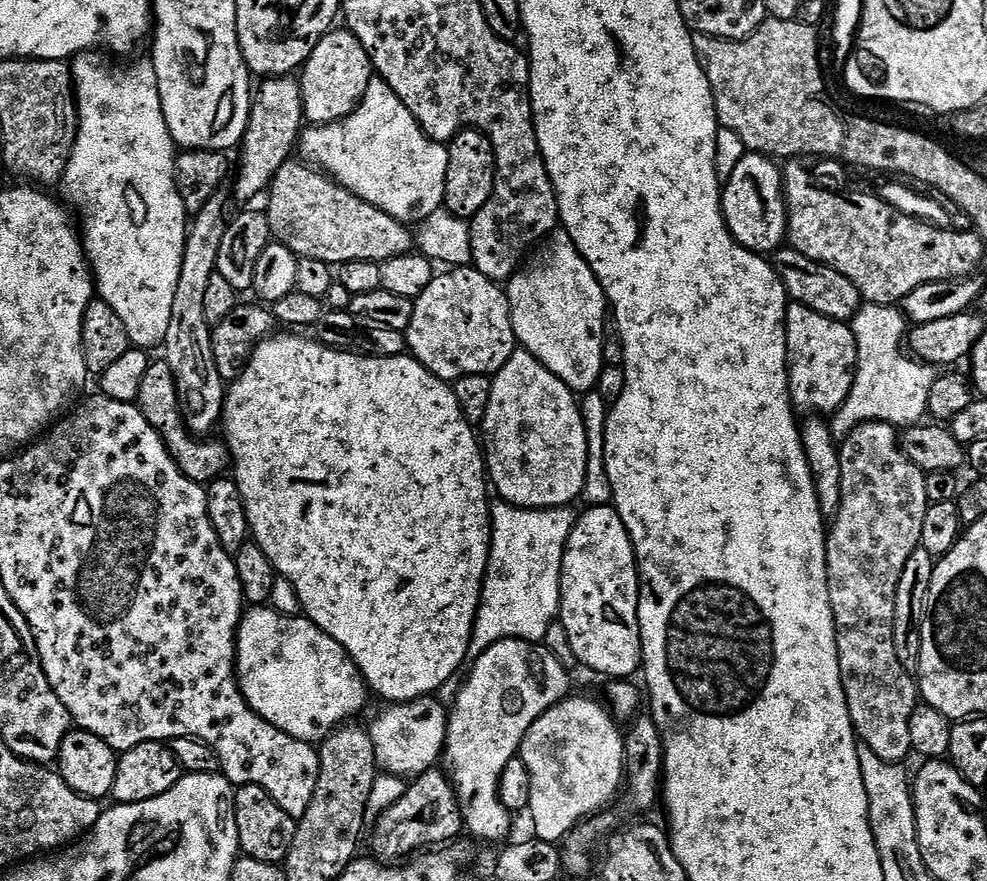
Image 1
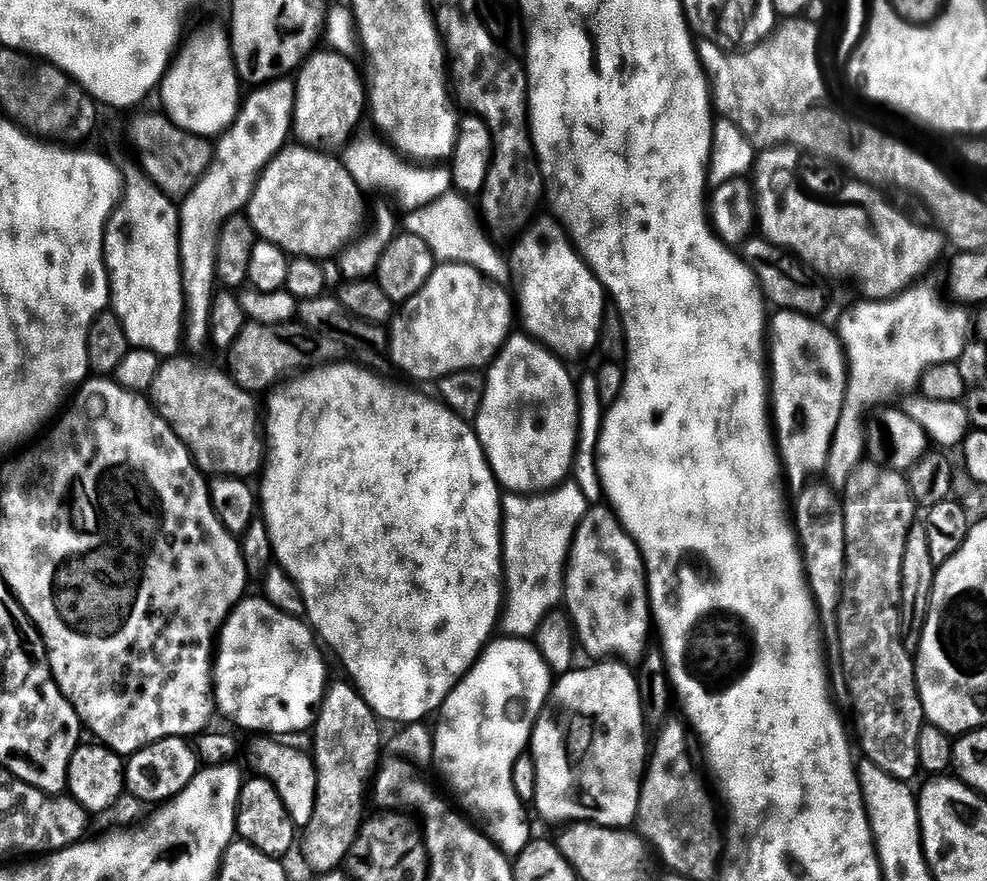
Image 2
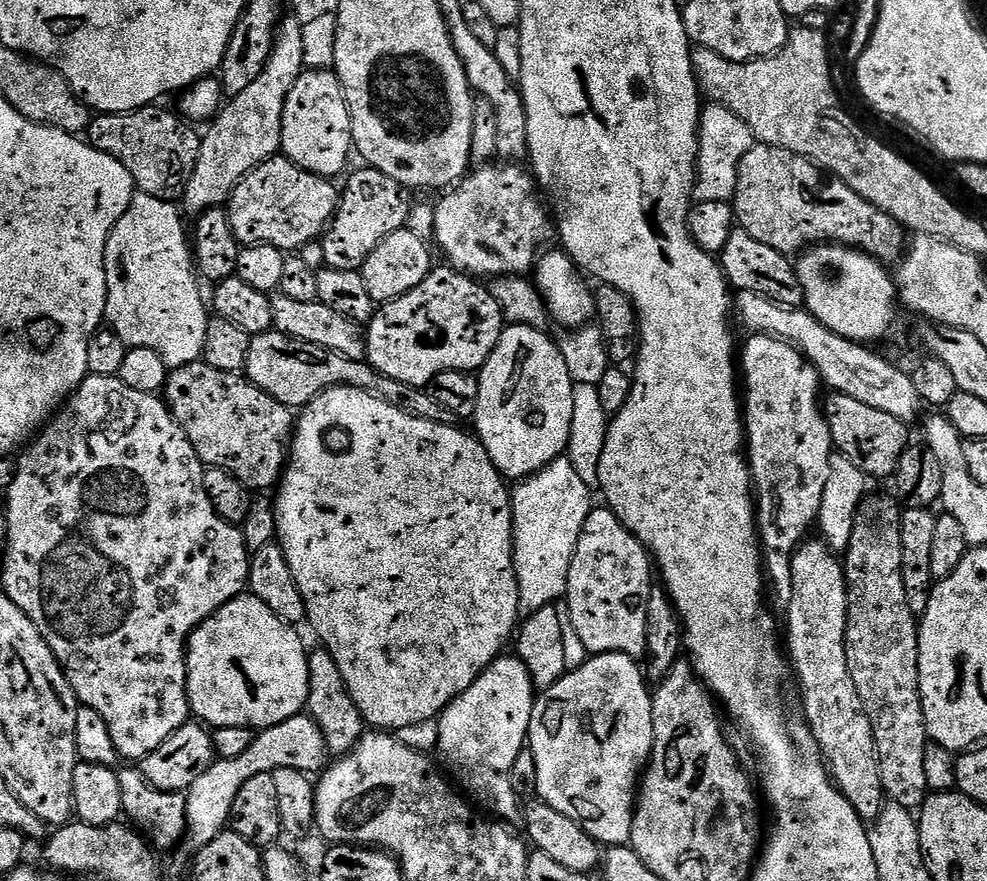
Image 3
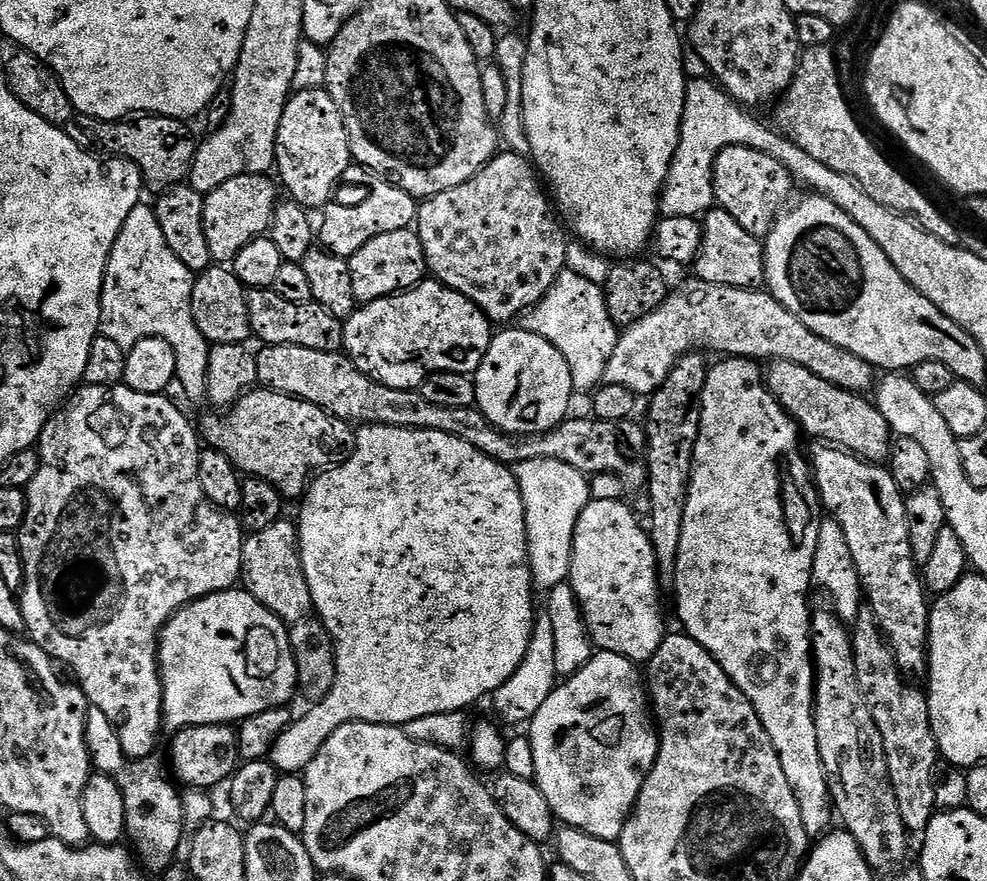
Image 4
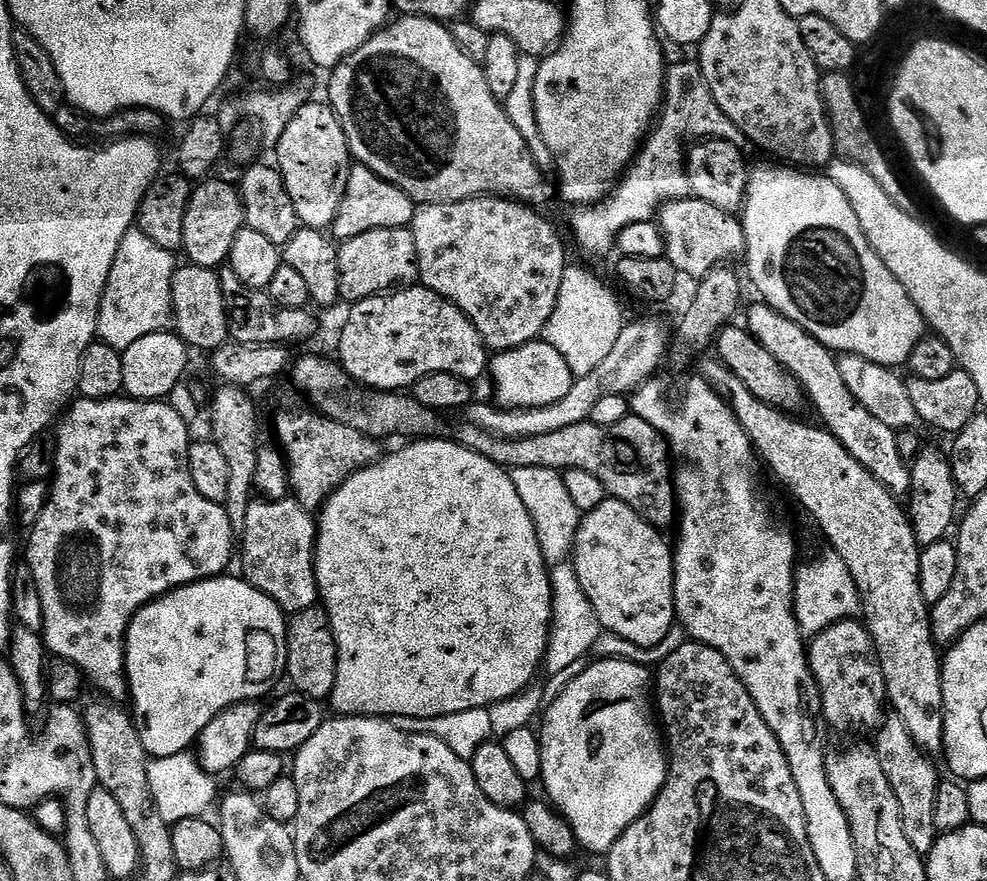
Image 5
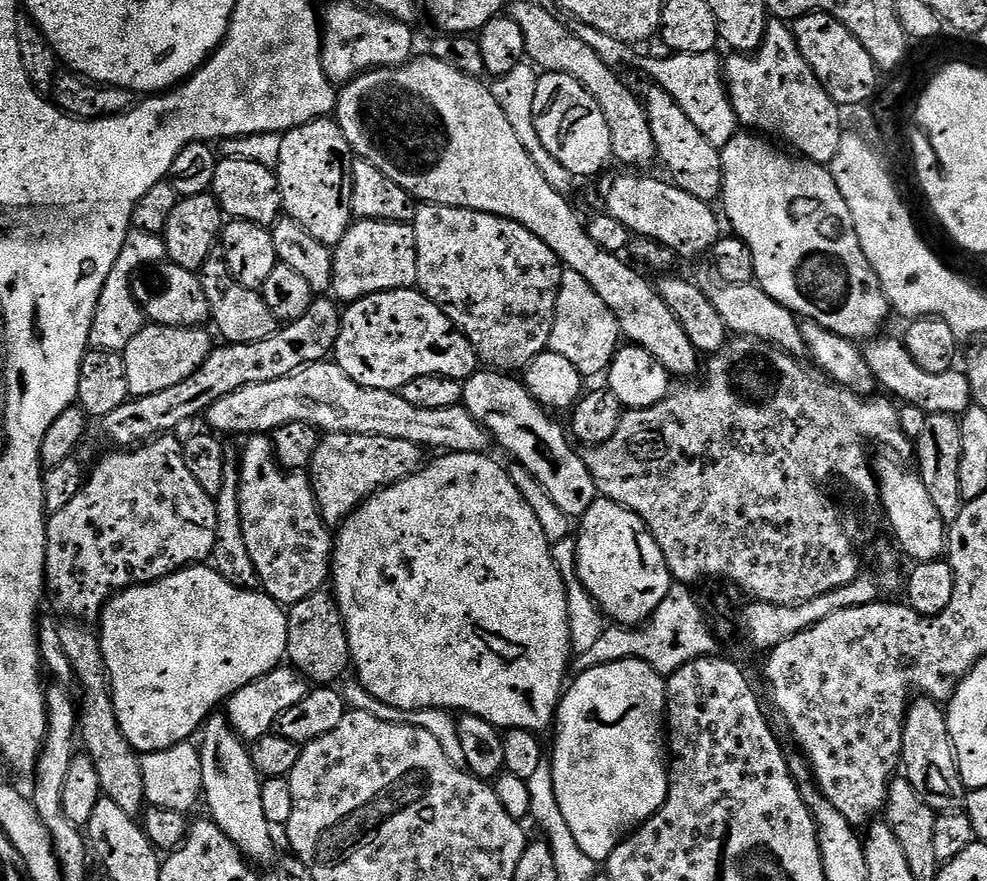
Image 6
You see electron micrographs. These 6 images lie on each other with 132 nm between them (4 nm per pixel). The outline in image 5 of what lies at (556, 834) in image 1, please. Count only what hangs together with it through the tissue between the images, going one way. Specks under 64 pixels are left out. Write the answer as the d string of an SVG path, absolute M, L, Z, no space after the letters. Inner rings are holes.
M600 660L597 664L590 665L585 672L579 672L577 671L571 677L573 680L565 686L564 693L552 705L549 706L548 704L546 711L543 713L543 716L545 715L544 729L541 727L538 732L540 745L542 746L542 770L540 774L542 785L544 784L545 790L548 791L549 797L547 796L547 799L554 805L555 811L563 816L572 827L572 834L576 838L577 845L581 849L585 848L588 852L607 854L614 846L614 842L618 842L621 834L655 802L656 796L668 780L669 759L666 755L665 741L662 739L661 725L654 715L654 696L650 691L650 672L647 672L642 665L635 664L632 660Z

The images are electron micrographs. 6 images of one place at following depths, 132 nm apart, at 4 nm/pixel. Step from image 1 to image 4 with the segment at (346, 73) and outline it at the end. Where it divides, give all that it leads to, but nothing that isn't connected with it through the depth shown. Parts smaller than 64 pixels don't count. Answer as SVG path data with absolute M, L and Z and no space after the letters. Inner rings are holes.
M323 87L293 91L284 107L276 139L275 171L289 197L309 210L323 209L333 199L344 171L353 163L342 114L334 98Z

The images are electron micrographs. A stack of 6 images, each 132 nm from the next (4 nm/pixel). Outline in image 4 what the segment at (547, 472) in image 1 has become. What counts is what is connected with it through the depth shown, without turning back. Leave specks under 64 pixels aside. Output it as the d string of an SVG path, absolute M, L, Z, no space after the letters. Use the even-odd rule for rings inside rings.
M508 326L497 331L474 379L476 407L495 428L506 434L537 436L569 419L568 407L574 399L570 366L566 366L566 358L546 338L530 334L525 328Z

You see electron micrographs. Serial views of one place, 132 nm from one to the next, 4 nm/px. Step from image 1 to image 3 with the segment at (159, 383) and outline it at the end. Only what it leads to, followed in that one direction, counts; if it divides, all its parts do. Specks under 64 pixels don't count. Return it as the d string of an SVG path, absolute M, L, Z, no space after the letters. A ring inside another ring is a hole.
M203 362L171 369L168 373L168 381L162 389L162 396L173 418L178 421L184 433L190 438L190 446L194 446L198 458L205 466L221 468L234 474L234 478L238 478L238 482L242 482L250 490L275 489L279 485L290 455L294 431L293 409L270 398L270 394L254 386L247 375L214 370L214 366Z

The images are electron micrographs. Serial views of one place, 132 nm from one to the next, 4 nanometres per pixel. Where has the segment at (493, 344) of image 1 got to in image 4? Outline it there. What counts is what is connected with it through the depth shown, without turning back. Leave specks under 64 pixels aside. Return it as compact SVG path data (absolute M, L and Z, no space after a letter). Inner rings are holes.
M425 278L415 288L400 292L397 296L387 296L378 302L370 302L357 307L344 321L343 351L374 382L398 390L411 392L419 389L422 381L432 372L466 372L475 374L480 369L482 358L494 335L494 325L484 311L470 298L447 288L435 278Z

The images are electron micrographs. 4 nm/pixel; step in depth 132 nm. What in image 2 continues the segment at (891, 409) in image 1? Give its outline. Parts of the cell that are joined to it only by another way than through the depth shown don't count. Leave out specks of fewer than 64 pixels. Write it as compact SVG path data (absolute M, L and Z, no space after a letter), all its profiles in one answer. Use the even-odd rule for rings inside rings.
M913 286L892 300L861 299L861 304L846 309L840 316L838 335L844 346L844 355L848 357L848 389L842 406L842 418L838 418L838 430L834 430L826 469L827 483L837 490L843 490L850 474L862 462L861 457L856 455L866 448L864 419L868 412L875 413L885 406L895 405L896 399L907 392L915 393L920 387L920 379L926 370L930 370L930 366L959 361L959 356L964 352L964 327L970 324L970 316L964 313L967 311L960 306L946 308L930 289L920 287Z

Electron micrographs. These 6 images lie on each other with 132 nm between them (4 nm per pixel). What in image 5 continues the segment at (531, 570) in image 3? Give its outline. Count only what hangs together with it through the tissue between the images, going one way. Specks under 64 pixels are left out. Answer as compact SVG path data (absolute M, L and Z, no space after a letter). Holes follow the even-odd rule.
M534 466L511 469L510 475L514 482L514 490L518 490L518 498L522 498L534 522L534 530L538 534L538 546L542 546L542 558L550 566L569 563L572 547L576 545L582 514L578 506L574 506L570 494L566 491L563 475L549 468Z

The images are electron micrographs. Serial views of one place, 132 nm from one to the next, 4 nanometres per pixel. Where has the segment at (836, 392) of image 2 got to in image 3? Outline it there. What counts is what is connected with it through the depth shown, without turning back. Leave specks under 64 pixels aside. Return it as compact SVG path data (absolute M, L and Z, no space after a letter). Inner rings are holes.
M752 334L747 338L749 340L746 341L745 344L743 341L742 347L738 352L738 368L742 373L742 419L746 433L746 459L752 474L754 503L756 505L756 523L758 525L758 535L762 545L762 560L766 565L766 576L770 581L771 587L772 584L776 587L776 592L781 596L781 601L786 602L792 596L792 555L796 553L796 549L804 543L806 537L811 533L808 531L810 531L811 528L813 531L814 525L820 519L822 490L826 490L826 478L830 478L830 458L834 454L834 445L832 442L832 435L830 434L830 426L824 417L822 395L820 396L822 381L816 367L813 366L793 344L787 344L784 340L777 338L777 336Z

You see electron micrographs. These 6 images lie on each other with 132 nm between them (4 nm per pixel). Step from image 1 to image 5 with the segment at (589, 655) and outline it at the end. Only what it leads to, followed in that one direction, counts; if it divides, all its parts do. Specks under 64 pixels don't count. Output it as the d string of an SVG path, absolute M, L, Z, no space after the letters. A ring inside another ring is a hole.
M601 499L594 510L583 513L576 545L572 547L570 562L575 566L578 582L598 614L598 622L605 633L613 632L620 640L636 648L656 648L672 632L676 619L676 595L672 577L673 549L663 540L661 529L646 523L639 514L620 500Z

